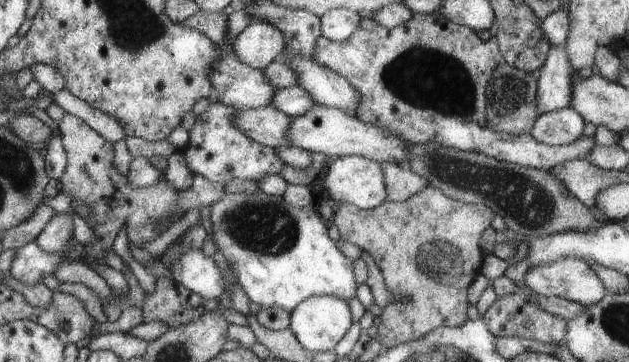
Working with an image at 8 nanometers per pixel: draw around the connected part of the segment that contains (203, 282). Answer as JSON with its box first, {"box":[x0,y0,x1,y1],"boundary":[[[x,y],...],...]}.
{"box":[169,249,226,299],"boundary":[[[188,249],[170,263],[169,269],[173,280],[203,298],[220,299],[225,291],[226,281],[222,269],[202,249]]]}

